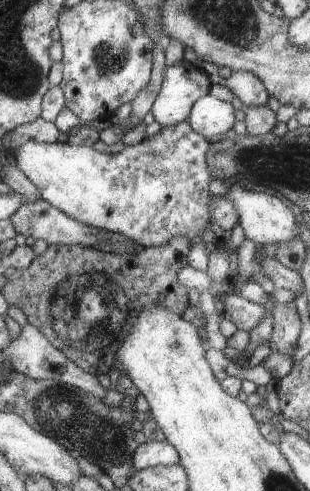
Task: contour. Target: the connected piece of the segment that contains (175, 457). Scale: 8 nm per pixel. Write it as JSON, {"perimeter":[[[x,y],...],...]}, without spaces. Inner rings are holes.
{"perimeter":[[[168,440],[147,441],[146,444],[141,444],[136,450],[136,454],[132,456],[132,466],[134,470],[144,470],[150,466],[170,466],[180,464],[179,452],[172,446]]]}

